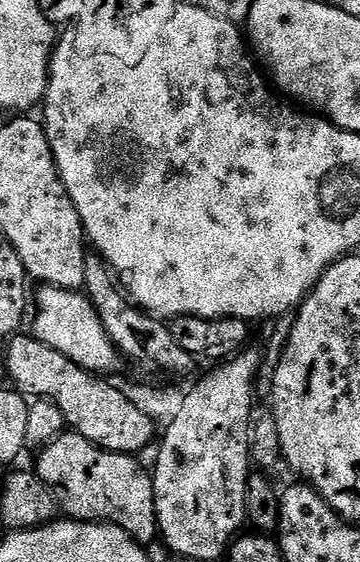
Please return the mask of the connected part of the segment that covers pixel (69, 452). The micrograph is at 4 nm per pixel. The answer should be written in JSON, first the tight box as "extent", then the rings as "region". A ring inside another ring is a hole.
{"extent":[34,433,157,545],"region":[[[65,433],[53,439],[47,447],[39,452],[40,460],[34,464],[34,470],[46,486],[52,488],[58,496],[58,507],[67,518],[77,521],[99,521],[113,523],[116,527],[136,540],[141,545],[157,542],[156,498],[149,468],[139,463],[139,458],[122,451],[105,451],[90,442],[86,437],[75,433]]]}

